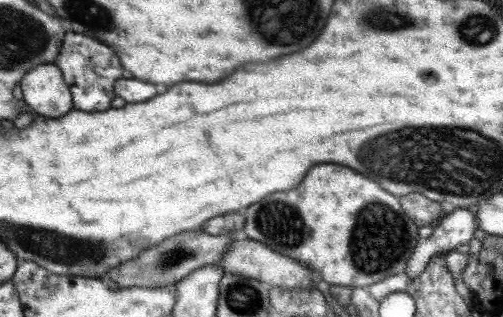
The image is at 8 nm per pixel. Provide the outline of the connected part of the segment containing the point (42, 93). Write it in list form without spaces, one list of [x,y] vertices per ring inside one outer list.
[[[44,63],[30,69],[19,86],[24,105],[38,115],[56,119],[73,108],[71,93],[68,93],[61,71],[54,64]]]

